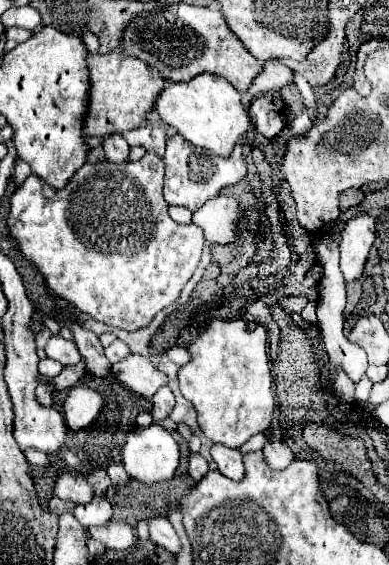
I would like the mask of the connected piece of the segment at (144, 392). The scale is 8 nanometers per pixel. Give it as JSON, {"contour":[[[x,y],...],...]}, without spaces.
{"contour":[[[129,355],[127,359],[119,361],[117,365],[113,365],[113,373],[117,375],[117,379],[127,381],[123,383],[127,385],[127,389],[139,393],[145,399],[153,397],[155,391],[165,385],[165,373],[159,371],[147,357],[141,355]]]}

